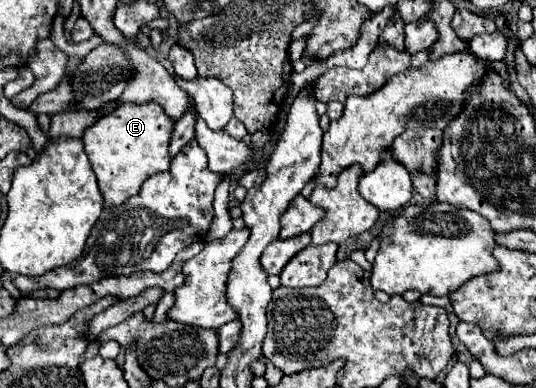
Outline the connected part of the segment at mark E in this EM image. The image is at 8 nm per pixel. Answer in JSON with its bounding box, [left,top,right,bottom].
[81,104,173,208]

